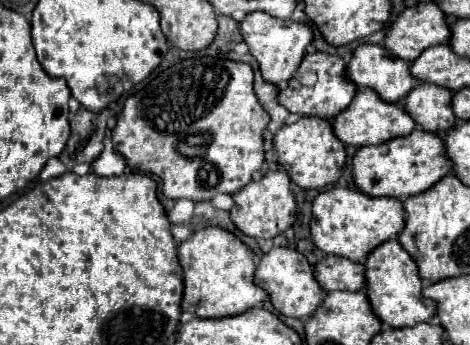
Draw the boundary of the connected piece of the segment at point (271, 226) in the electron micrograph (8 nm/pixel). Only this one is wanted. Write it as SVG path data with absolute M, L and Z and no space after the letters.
M284 170L268 172L260 180L246 184L240 192L234 194L234 206L230 208L230 220L234 226L256 240L260 238L274 238L290 228L296 220L296 202L290 192L290 178Z

